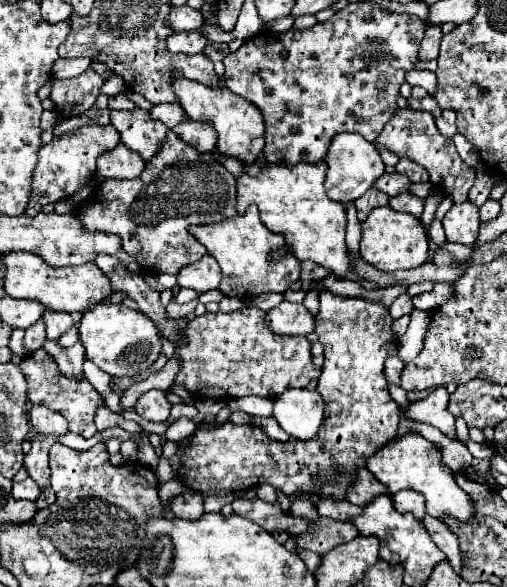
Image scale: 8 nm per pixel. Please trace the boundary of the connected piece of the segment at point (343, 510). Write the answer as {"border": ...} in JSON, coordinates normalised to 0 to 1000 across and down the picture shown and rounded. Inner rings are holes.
{"border":[[[633,852],[633,855],[625,855],[625,872],[629,872],[629,879],[641,879],[641,882],[657,882],[669,889],[677,889],[677,886],[692,889],[700,879],[708,879],[716,872],[716,865],[704,865],[692,855]]]}

